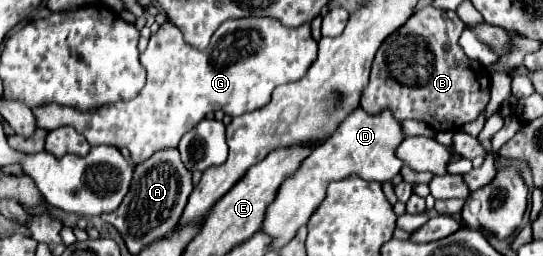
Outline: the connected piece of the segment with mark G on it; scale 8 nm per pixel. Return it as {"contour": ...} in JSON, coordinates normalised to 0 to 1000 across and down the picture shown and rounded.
{"contour":[[[457,66],[457,74],[427,74],[413,82],[398,129],[387,152],[387,176],[379,191],[361,191],[350,168],[339,160],[331,113],[324,113],[317,90],[306,90],[276,145],[273,191],[258,215],[258,238],[265,238],[265,270],[273,285],[265,348],[239,395],[214,395],[206,410],[192,410],[184,426],[169,434],[144,434],[140,418],[118,418],[118,410],[74,410],[63,418],[59,441],[66,457],[66,496],[96,512],[114,488],[133,488],[144,520],[158,535],[158,551],[173,566],[206,566],[206,574],[236,574],[239,629],[247,645],[258,645],[262,629],[276,621],[287,590],[328,574],[335,527],[361,496],[383,441],[409,426],[424,457],[438,457],[446,441],[468,434],[486,418],[497,395],[501,348],[523,324],[549,316],[560,301],[575,238],[582,230],[586,176],[571,137],[571,98],[556,98],[552,113],[523,113],[523,98],[501,82],[497,66]]]}

